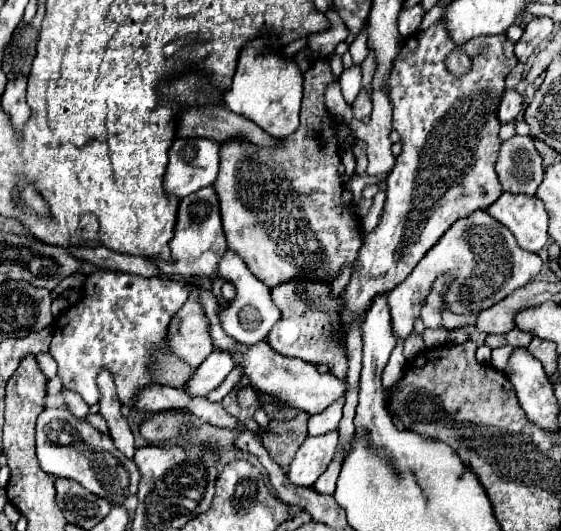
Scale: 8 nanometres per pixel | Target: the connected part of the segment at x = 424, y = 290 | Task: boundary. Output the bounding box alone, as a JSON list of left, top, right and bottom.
[388,210,542,340]

